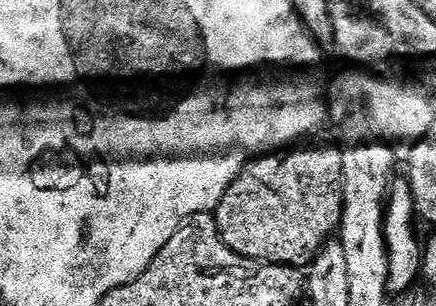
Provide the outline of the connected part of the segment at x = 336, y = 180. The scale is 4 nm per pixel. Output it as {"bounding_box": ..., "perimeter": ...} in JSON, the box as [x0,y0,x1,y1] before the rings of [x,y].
{"bounding_box":[215,144,345,270],"perimeter":[[[329,144],[323,145],[322,148],[301,147],[305,146],[294,147],[284,154],[266,154],[250,160],[244,170],[241,171],[236,180],[234,180],[233,185],[225,191],[221,199],[221,205],[215,210],[215,219],[217,221],[217,229],[223,238],[223,242],[231,250],[235,250],[235,254],[239,254],[248,260],[257,260],[260,264],[282,264],[288,268],[301,270],[312,264],[313,260],[321,253],[321,247],[334,239],[335,233],[341,227],[341,219],[344,216],[345,210],[345,171],[343,170],[343,158],[345,157],[345,153],[340,147],[338,147],[338,149],[332,148]]]}

